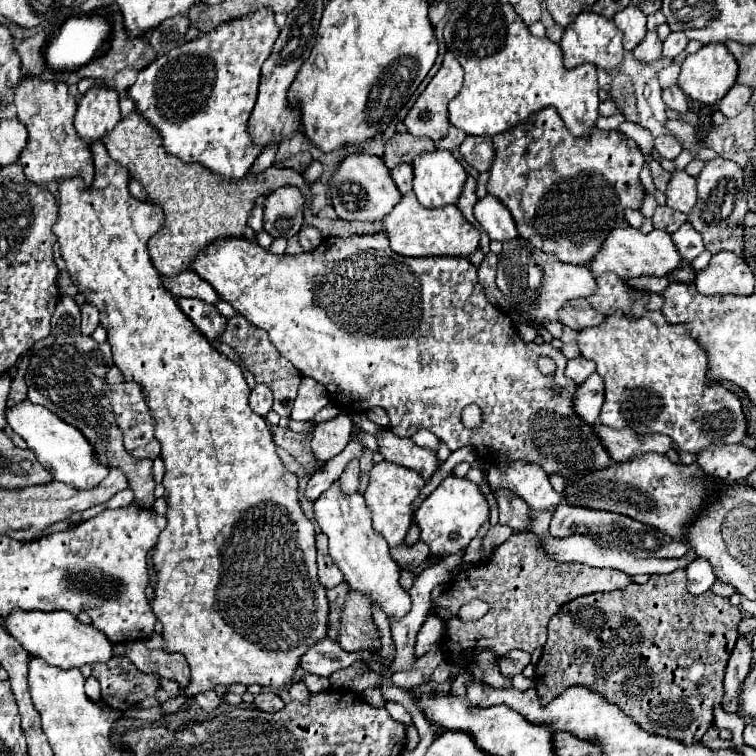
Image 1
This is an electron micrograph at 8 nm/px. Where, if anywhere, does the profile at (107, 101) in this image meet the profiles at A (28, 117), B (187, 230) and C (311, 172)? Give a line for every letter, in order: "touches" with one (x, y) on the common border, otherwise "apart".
A: touches (74, 125)
B: touches (112, 129)
C: apart

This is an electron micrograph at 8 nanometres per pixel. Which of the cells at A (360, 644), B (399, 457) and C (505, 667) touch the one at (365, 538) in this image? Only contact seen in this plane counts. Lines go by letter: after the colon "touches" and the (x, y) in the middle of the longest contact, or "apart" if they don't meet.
A: touches (363, 593)
B: apart
C: apart

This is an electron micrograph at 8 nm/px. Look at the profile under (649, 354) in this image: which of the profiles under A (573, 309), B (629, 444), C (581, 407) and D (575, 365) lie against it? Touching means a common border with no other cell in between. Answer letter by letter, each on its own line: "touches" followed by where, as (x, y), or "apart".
A: touches (592, 326)
B: touches (636, 431)
C: touches (603, 394)
D: touches (590, 360)

